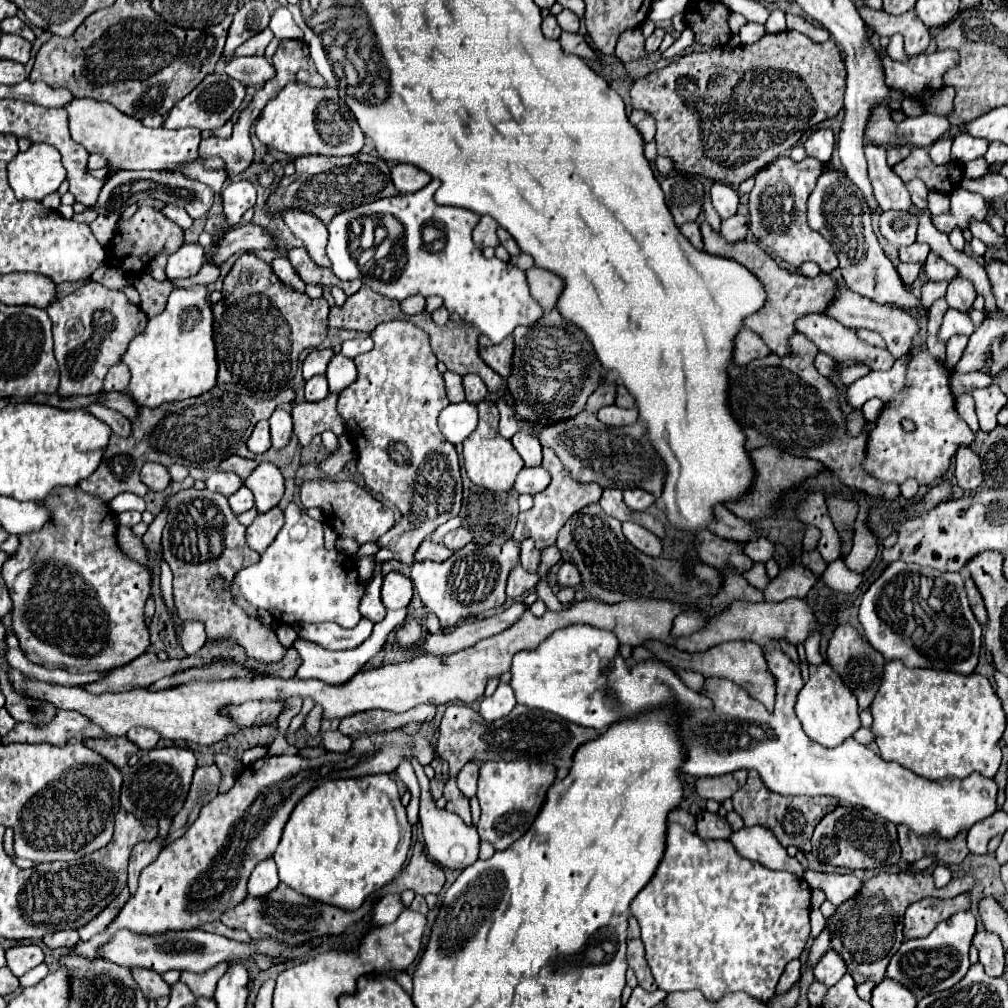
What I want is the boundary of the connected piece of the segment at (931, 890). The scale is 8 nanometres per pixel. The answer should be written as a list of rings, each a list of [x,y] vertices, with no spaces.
[[[877,874],[875,878],[865,882],[863,892],[859,892],[859,896],[837,906],[837,912],[831,918],[831,948],[839,952],[847,962],[847,972],[853,976],[855,984],[863,984],[867,980],[879,982],[885,978],[885,968],[891,956],[899,950],[899,944],[903,942],[903,914],[907,906],[929,896],[951,898],[971,888],[973,878],[951,880],[947,886],[935,888],[933,878],[929,874]]]

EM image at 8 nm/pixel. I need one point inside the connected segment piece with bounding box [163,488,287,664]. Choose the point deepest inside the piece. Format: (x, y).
(202, 538)

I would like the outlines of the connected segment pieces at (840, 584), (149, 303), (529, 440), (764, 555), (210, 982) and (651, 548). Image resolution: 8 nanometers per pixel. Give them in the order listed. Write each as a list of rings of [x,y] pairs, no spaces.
[[[841,558],[830,563],[822,577],[825,585],[833,591],[848,596],[852,595],[862,583],[862,576],[850,571]]]
[[[141,274],[141,278],[137,276],[133,280],[133,286],[137,288],[139,296],[141,296],[141,310],[151,318],[163,312],[165,302],[167,302],[167,294],[173,290],[173,282],[171,280],[155,280],[149,274]]]
[[[517,432],[511,438],[515,450],[521,454],[525,466],[539,466],[541,464],[541,444],[535,436],[527,434],[527,432]]]
[[[759,538],[759,540],[747,542],[745,552],[747,552],[747,556],[751,556],[755,562],[767,562],[767,560],[773,558],[773,554],[775,554],[775,544],[773,544],[771,540],[767,540],[767,538]]]
[[[217,964],[215,968],[211,968],[211,972],[205,972],[205,974],[183,972],[181,982],[185,982],[189,986],[193,996],[197,996],[197,998],[201,998],[201,996],[203,998],[213,998],[217,980],[225,974],[225,970],[227,970],[227,964]]]
[[[623,522],[623,534],[637,550],[645,552],[647,556],[659,556],[661,554],[659,538],[653,532],[645,530],[643,526],[639,526],[635,522]]]

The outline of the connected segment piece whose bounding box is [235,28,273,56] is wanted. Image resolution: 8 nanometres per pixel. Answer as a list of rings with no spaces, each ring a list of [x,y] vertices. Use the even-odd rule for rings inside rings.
[[[265,28],[263,32],[259,32],[259,36],[253,36],[251,40],[243,42],[235,50],[235,56],[247,56],[247,54],[259,54],[261,56],[271,40],[273,40],[273,32],[271,32],[271,28]]]

